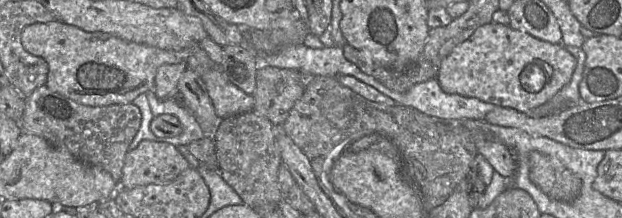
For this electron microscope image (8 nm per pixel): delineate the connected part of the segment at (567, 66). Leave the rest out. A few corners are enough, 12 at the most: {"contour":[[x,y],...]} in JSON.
{"contour":[[509,26],[478,27],[440,63],[447,94],[522,113],[577,61]]}

